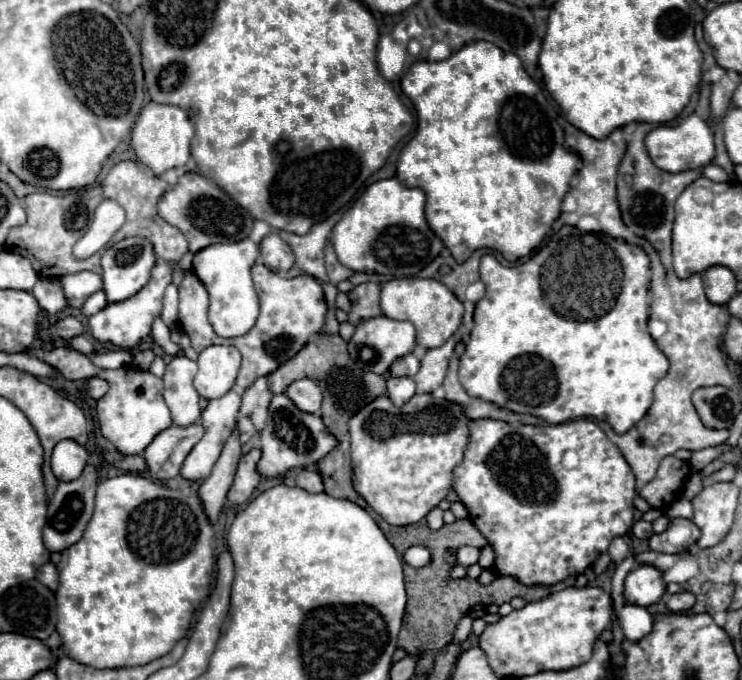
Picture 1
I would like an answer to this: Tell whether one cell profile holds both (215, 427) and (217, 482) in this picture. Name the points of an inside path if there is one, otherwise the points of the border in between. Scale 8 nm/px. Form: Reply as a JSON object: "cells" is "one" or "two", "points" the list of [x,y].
{"cells":"two","points":[[199,484],[212,474],[214,465],[218,462],[226,441],[230,438],[233,430],[235,430]]}

